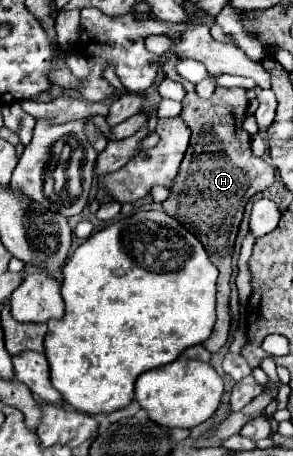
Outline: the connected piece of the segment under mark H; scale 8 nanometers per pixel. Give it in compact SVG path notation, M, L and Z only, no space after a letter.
M169 56L167 62L163 64L163 72L167 78L181 82L187 90L187 96L183 100L183 112L181 118L185 118L187 126L191 128L191 142L189 148L185 152L185 158L179 166L179 174L175 176L173 184L171 184L171 194L169 198L163 202L163 210L173 216L175 220L179 220L183 226L187 226L199 240L203 240L203 246L207 250L207 254L211 254L211 262L219 268L219 280L217 280L217 324L215 330L211 334L211 338L207 338L207 342L203 342L203 346L215 354L219 352L221 346L225 346L227 336L229 336L229 280L231 280L231 254L233 254L233 244L237 238L237 230L243 218L243 210L245 204L249 202L251 196L255 196L257 192L263 192L265 188L269 188L273 184L273 176L275 176L275 168L271 164L267 164L263 158L257 158L251 154L251 136L243 130L243 120L247 116L247 106L249 100L245 96L245 88L221 88L215 90L215 94L209 100L203 100L197 96L195 86L187 80L183 80L177 70L177 56Z

